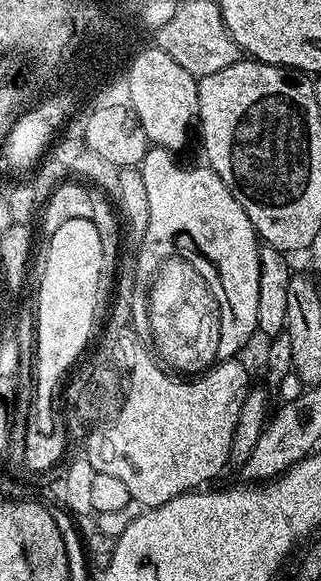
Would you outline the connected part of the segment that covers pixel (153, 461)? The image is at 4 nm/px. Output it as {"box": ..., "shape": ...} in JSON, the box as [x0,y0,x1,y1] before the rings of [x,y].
{"box":[84,325,252,509],"shape":[[[126,325],[121,328],[118,342],[112,345],[115,359],[113,362],[118,371],[130,374],[130,384],[125,384],[119,416],[103,423],[102,427],[86,436],[84,458],[90,462],[95,472],[108,473],[124,481],[130,497],[141,503],[143,508],[149,509],[164,505],[172,501],[172,497],[183,495],[186,491],[209,484],[206,483],[209,479],[216,478],[228,467],[232,429],[236,429],[236,417],[240,417],[240,405],[244,405],[244,397],[252,380],[245,365],[241,363],[241,358],[235,357],[215,362],[205,373],[191,378],[194,379],[191,383],[185,383],[182,380],[185,378],[175,377],[163,370],[156,362],[151,348],[147,344],[146,348],[142,341],[143,336],[135,332],[130,325]]]}

